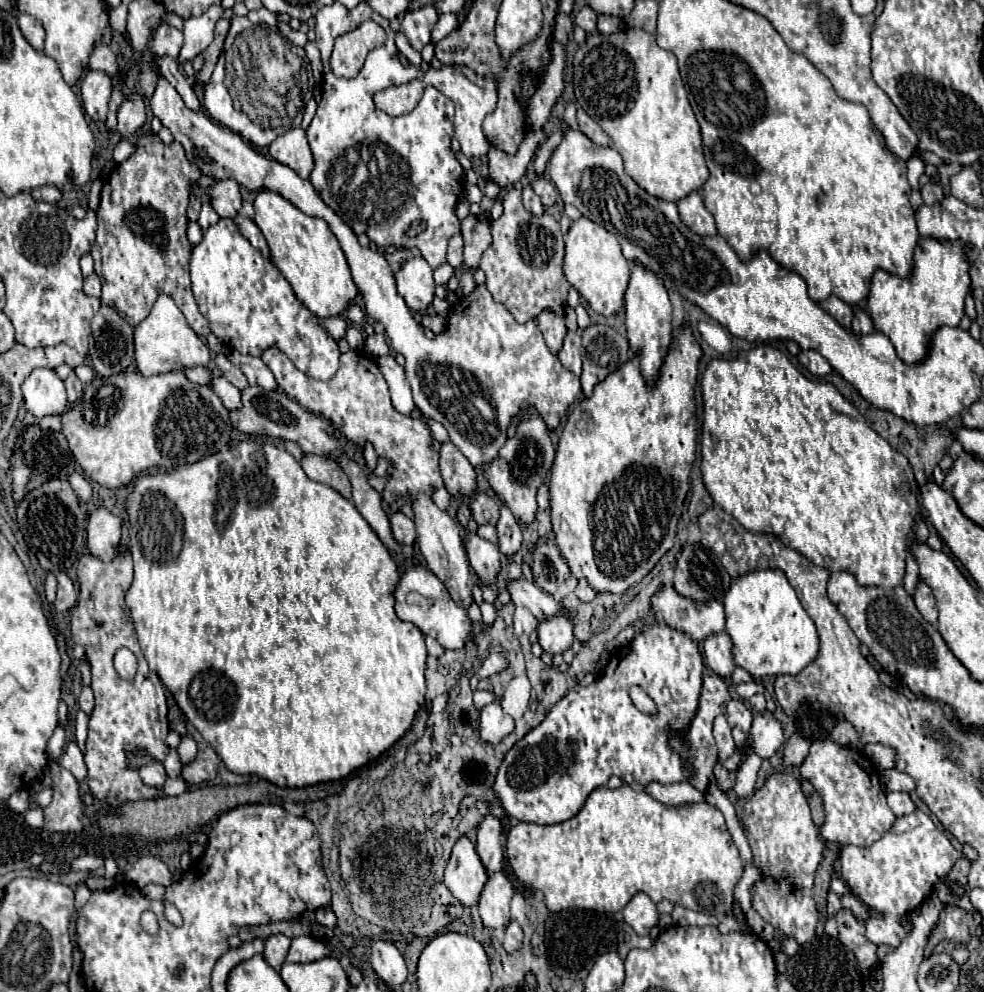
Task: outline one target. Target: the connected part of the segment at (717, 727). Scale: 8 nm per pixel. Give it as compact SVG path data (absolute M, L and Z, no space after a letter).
M719 714L715 718L715 724L713 724L713 736L715 736L715 742L717 742L717 750L719 750L719 758L725 760L729 758L733 752L735 752L735 742L733 742L733 736L731 736L731 728L725 720L723 714Z

